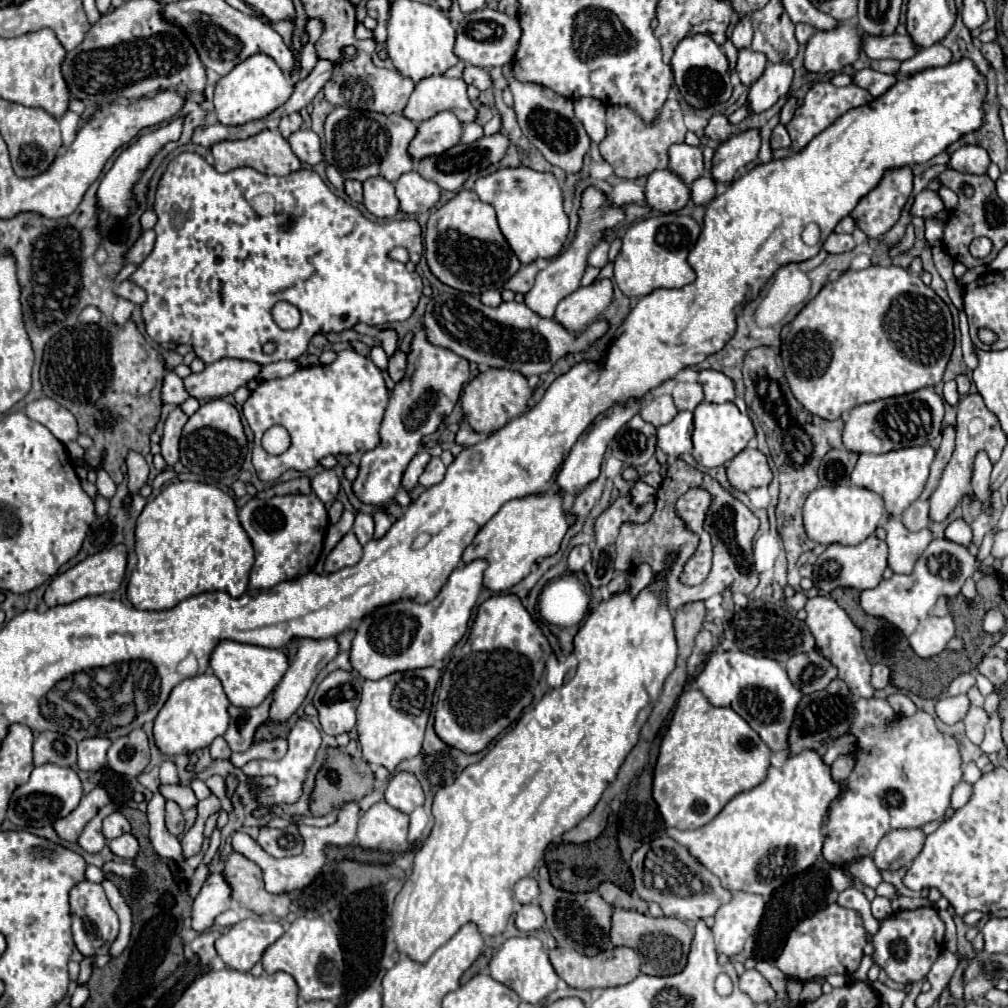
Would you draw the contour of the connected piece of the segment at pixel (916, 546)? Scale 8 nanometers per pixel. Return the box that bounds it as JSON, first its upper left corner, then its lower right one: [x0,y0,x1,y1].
[886,518,932,574]

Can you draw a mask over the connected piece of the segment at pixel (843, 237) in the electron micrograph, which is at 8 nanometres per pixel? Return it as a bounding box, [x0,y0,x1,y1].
[824,232,854,254]

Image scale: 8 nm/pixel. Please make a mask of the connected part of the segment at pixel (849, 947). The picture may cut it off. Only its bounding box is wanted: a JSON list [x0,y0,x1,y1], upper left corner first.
[774,904,866,982]

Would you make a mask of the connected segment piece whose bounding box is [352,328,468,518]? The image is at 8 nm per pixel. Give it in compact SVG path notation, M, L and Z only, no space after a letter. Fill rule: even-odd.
M424 328L418 330L418 334L412 340L412 352L408 354L408 360L416 358L416 372L412 378L404 378L396 384L394 390L390 390L390 404L386 408L386 416L380 428L380 446L366 452L360 460L360 470L356 480L352 482L354 496L364 502L372 504L378 510L384 510L392 518L402 516L402 506L396 502L396 492L402 482L402 474L410 460L418 454L420 442L426 434L432 434L444 416L452 412L456 406L460 392L464 384L468 382L468 362L454 354L452 350L434 346L426 340ZM436 398L438 398L438 416L436 416Z

